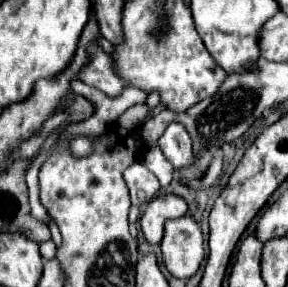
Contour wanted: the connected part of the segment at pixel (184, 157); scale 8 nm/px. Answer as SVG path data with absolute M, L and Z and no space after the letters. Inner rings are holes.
M171 122L163 136L157 140L157 144L165 158L175 166L175 170L183 168L185 164L191 164L193 160L191 140L189 132L185 132L185 126L181 122Z

